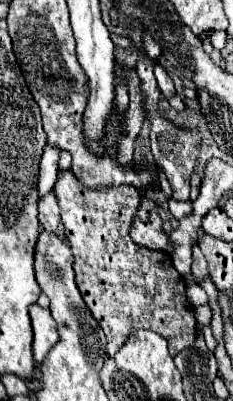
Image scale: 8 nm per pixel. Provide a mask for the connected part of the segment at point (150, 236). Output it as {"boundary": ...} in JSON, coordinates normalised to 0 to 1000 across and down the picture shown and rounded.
{"boundary":[[[601,494],[592,529],[558,564],[558,594],[575,608],[644,623],[695,623],[712,613],[721,594],[695,574],[695,549],[678,539],[678,519],[661,499]]]}

